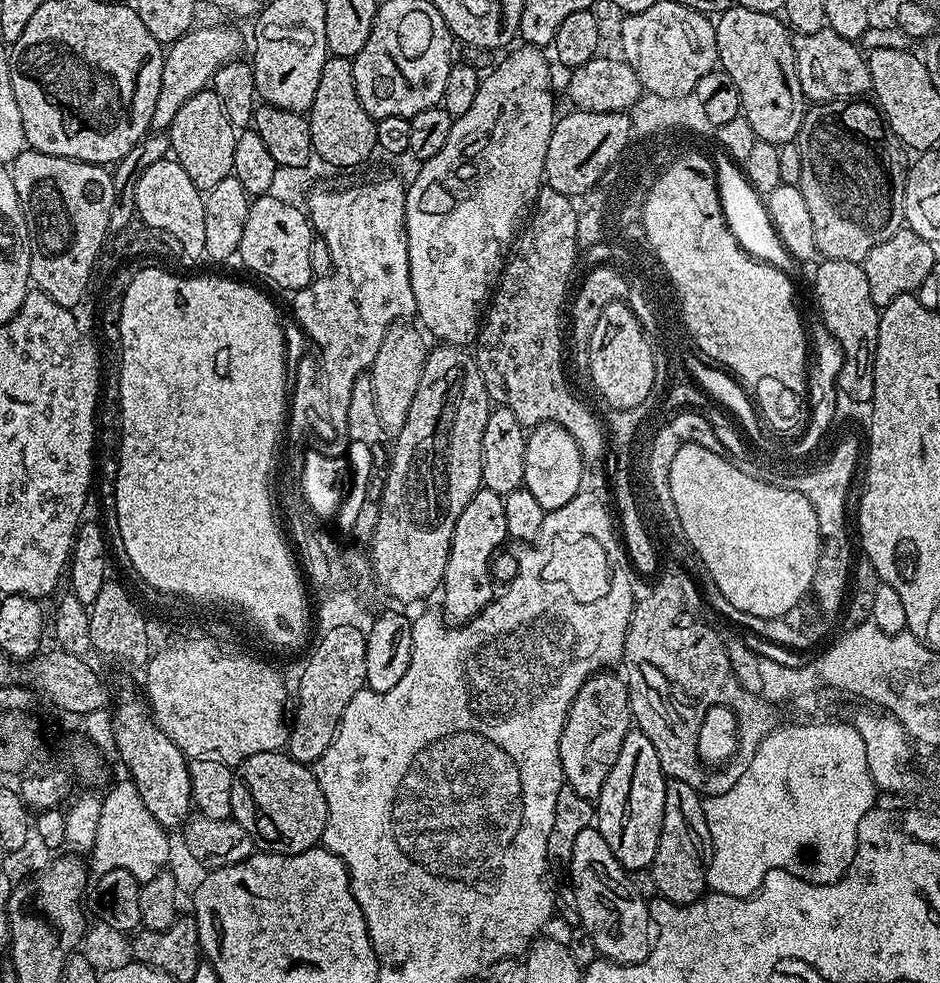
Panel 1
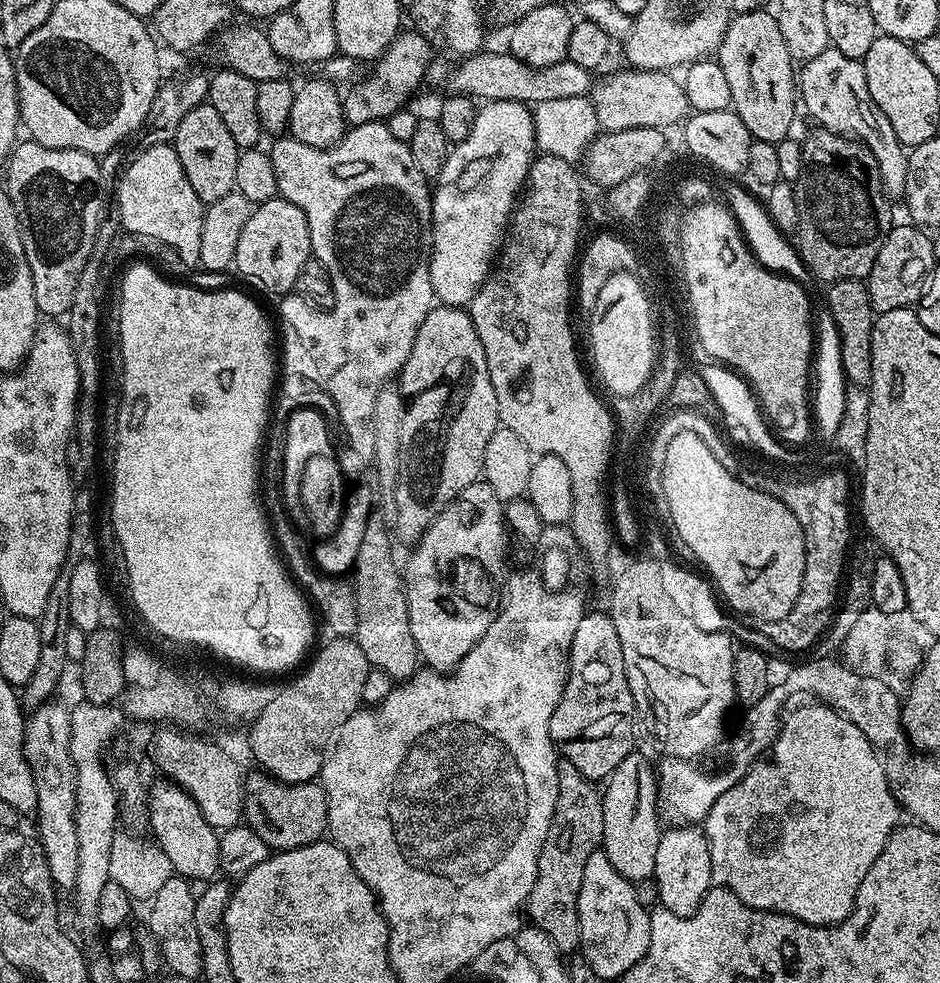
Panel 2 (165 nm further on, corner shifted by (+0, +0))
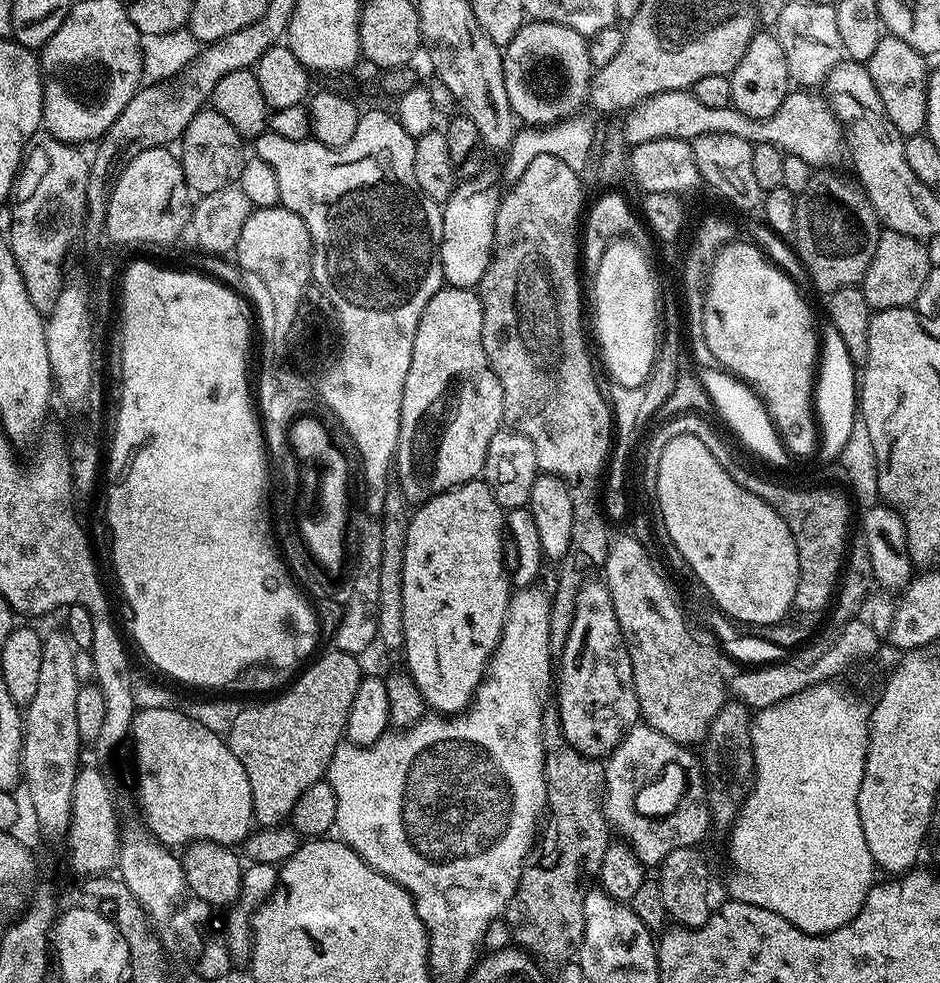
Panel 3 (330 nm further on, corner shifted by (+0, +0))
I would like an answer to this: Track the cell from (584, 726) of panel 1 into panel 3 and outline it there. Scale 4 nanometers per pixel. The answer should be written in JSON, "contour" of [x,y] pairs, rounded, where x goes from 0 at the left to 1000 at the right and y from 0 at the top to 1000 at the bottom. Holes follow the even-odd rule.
{"contour":[[[627,592],[621,595],[621,598],[615,604],[613,609],[613,628],[611,633],[606,637],[606,645],[602,649],[602,657],[599,663],[594,667],[594,695],[589,700],[589,716],[594,721],[594,727],[596,730],[595,744],[600,745],[598,749],[599,756],[605,757],[611,763],[615,763],[621,769],[629,769],[631,771],[643,771],[650,767],[659,757],[664,754],[664,749],[671,743],[674,738],[682,731],[681,715],[677,709],[677,703],[674,702],[674,694],[672,693],[672,674],[670,673],[670,665],[668,664],[668,658],[664,652],[664,647],[660,644],[660,638],[657,637],[657,629],[653,625],[653,612],[649,608],[647,603],[647,596],[641,592]]]}

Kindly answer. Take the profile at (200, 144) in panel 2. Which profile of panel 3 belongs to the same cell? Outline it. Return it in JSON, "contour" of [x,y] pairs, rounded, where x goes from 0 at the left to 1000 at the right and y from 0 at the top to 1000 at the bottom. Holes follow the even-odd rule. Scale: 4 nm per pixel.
{"contour":[[[221,108],[206,116],[189,143],[189,162],[201,192],[213,199],[222,199],[254,184],[255,170],[262,162],[260,146],[253,132],[249,132],[249,128],[245,128],[245,124],[240,124],[229,110]]]}

